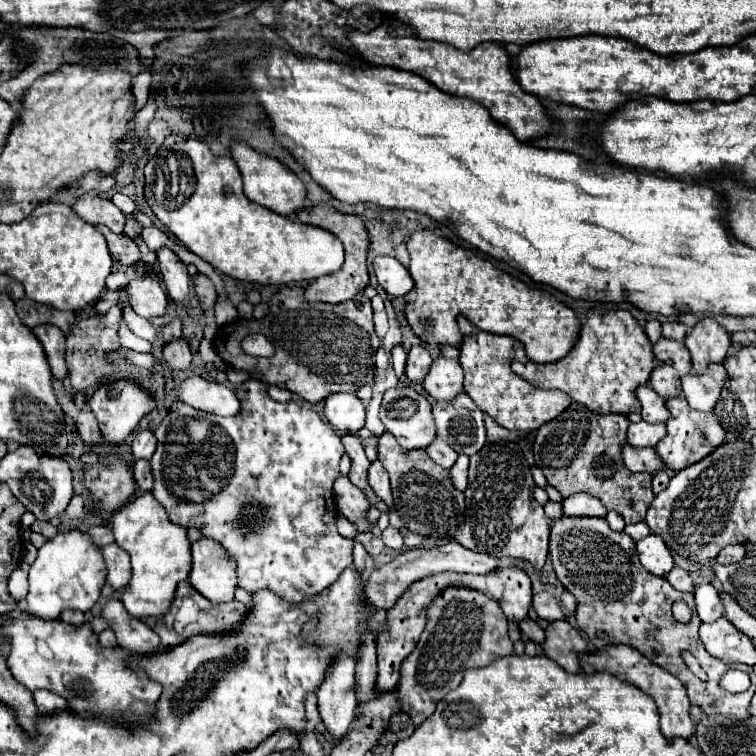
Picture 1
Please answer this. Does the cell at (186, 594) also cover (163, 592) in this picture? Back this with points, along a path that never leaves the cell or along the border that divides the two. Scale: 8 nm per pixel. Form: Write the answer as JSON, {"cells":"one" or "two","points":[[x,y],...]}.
{"cells":"two","points":[[161,617],[169,613],[177,586],[181,582],[184,582],[186,579],[188,579]]}

